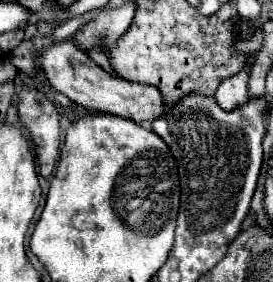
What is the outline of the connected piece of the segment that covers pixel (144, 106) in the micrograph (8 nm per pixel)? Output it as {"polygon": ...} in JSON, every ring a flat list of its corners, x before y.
{"polygon":[[73,42,53,44,51,48,43,50,43,54,39,56,39,62,41,62,41,70,45,72,47,82,57,92,65,94,69,100,73,100,75,104,79,104,87,110,123,116,123,118,129,118,133,122,139,122,145,128,149,128,149,124,165,112,161,92,155,86,129,82,129,80,123,80,119,76,105,72,83,50,79,50]]}

